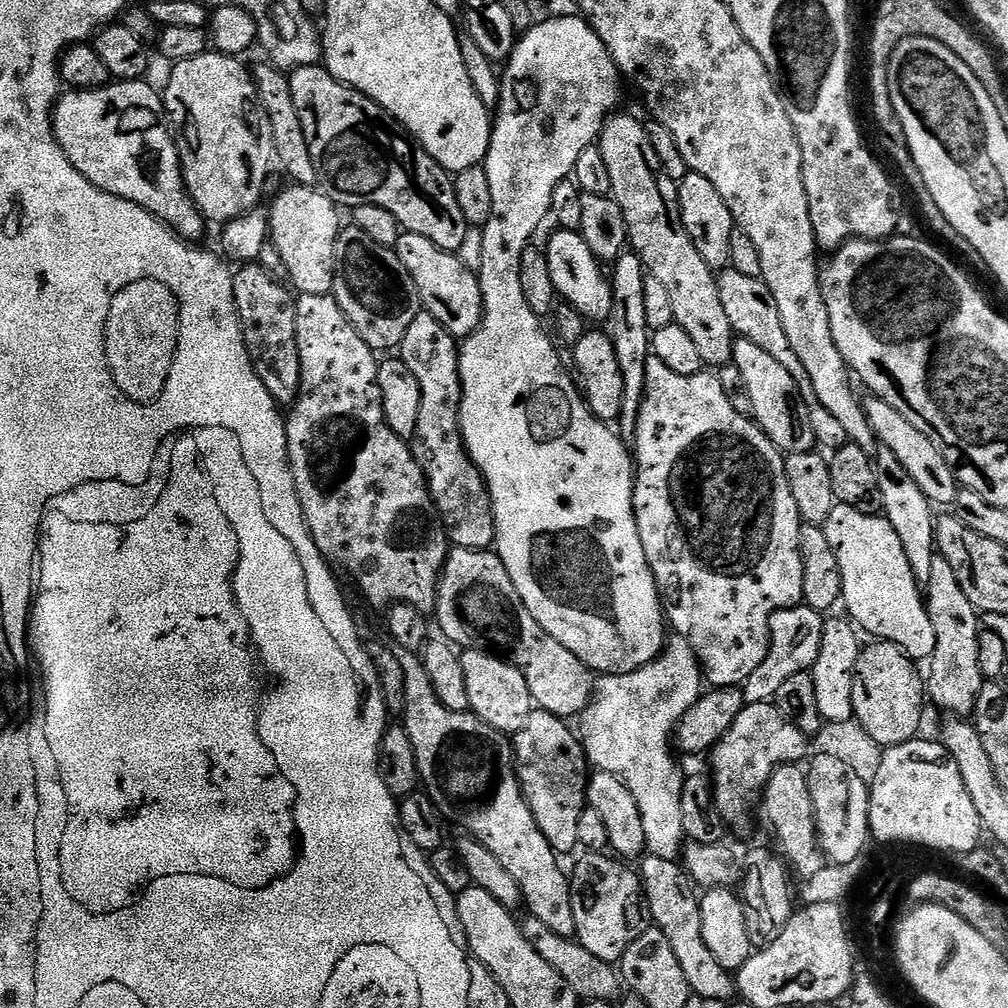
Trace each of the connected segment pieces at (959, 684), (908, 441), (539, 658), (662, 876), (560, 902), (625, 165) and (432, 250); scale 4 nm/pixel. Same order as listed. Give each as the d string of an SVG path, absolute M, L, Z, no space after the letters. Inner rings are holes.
M939 554L934 558L930 569L930 582L926 585L926 603L928 617L934 626L934 654L930 657L926 672L926 696L956 718L971 717L976 709L978 694L986 683L982 670L978 666L978 638L982 631L978 623L976 607L966 598L958 578L950 567L950 562ZM932 664L932 665L931 665Z
M869 395L867 399L863 401L864 413L874 430L877 441L888 448L890 454L894 454L894 458L902 462L902 466L906 466L906 474L910 474L910 478L918 482L918 490L922 490L922 494L926 494L926 498L931 500L933 505L955 505L958 491L956 476L952 473L946 458L938 454L938 446L934 446L934 442L930 442L930 438L926 438L922 430L917 430L911 422L906 422L906 418L902 418L902 414L898 414L898 410L890 407L885 400L879 400L874 395Z
M453 547L449 551L448 560L440 570L440 583L436 586L435 612L436 620L440 623L439 635L457 649L483 649L493 654L504 654L508 648L506 660L525 676L529 694L537 709L555 716L576 718L591 702L594 687L593 673L574 654L570 654L570 650L566 650L562 642L547 636L542 626L534 622L534 614L526 610L518 590L514 590L514 582L510 582L510 574L506 566L495 551L458 547Z
M645 855L638 864L640 883L644 886L644 896L648 900L648 915L651 923L666 934L670 947L678 957L678 966L686 974L688 991L693 997L705 1002L728 1000L737 995L733 973L718 966L718 958L710 954L706 938L702 938L702 914L697 889L687 872L677 861Z
M403 650L395 653L398 666L402 666L404 679L404 711L402 726L406 734L410 734L410 742L414 746L414 758L418 758L418 770L423 791L436 804L445 821L457 820L465 828L471 839L478 841L518 882L523 903L528 904L527 911L538 922L550 926L550 930L559 936L575 937L574 906L572 905L572 885L567 871L560 869L558 854L542 838L542 830L538 830L538 822L534 822L534 814L530 814L530 806L520 789L516 777L516 759L512 757L512 741L507 735L491 728L471 710L455 712L450 710L438 698L434 686L430 682L430 674L426 674L424 661L419 655Z
M613 115L605 123L603 130L600 131L598 147L610 172L611 199L618 202L626 218L628 244L631 251L638 254L647 275L658 278L658 282L666 286L670 294L670 306L674 306L674 323L682 326L686 334L690 334L690 339L694 341L704 365L709 369L719 370L725 364L732 363L734 333L730 326L730 318L726 318L726 310L722 310L722 298L718 298L717 273L704 261L702 254L698 254L694 242L690 242L690 234L686 234L686 226L682 226L677 181L671 180L666 170L662 170L662 162L658 154L654 154L654 146L650 146L650 138L646 134L644 124L632 116L620 115Z
M401 231L394 250L414 282L423 311L438 318L438 322L442 322L452 336L467 338L471 332L475 332L484 317L479 275L467 268L459 255L434 246L434 242L430 242L430 238L422 238L422 234Z

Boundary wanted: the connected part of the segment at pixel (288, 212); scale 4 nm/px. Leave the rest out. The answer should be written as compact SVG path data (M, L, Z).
M288 186L285 192L277 194L272 208L267 209L270 242L277 248L282 262L289 270L288 280L297 293L326 296L332 292L332 283L336 277L336 240L342 227L342 221L336 212L339 211L332 199L312 186Z

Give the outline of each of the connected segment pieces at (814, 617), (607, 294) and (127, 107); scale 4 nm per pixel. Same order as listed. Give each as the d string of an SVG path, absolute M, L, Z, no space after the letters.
M805 604L793 608L776 611L768 619L769 650L758 670L750 674L742 687L745 704L766 704L775 701L778 689L786 678L794 678L794 674L811 671L821 648L821 634L824 632L824 618L819 612Z
M556 230L548 240L546 255L550 262L550 278L554 278L557 297L581 312L585 321L607 321L608 315L612 313L612 285L605 269L604 272L600 269L603 268L601 261L596 259L590 246L586 246L580 233Z
M121 80L119 82L109 83L106 88L91 88L88 92L79 90L68 90L61 95L56 101L56 107L52 114L52 133L56 135L58 146L62 146L62 150L66 154L66 158L70 158L70 162L74 166L74 170L78 170L78 174L82 174L82 178L89 180L92 185L100 192L106 194L114 194L122 197L123 200L134 202L138 206L142 206L142 210L149 212L151 216L156 216L164 224L167 224L176 235L189 242L196 242L200 235L204 232L206 221L204 215L196 208L196 203L188 197L188 191L184 185L184 175L180 169L180 155L176 149L176 137L166 119L164 110L164 102L159 91L156 92L144 80Z

